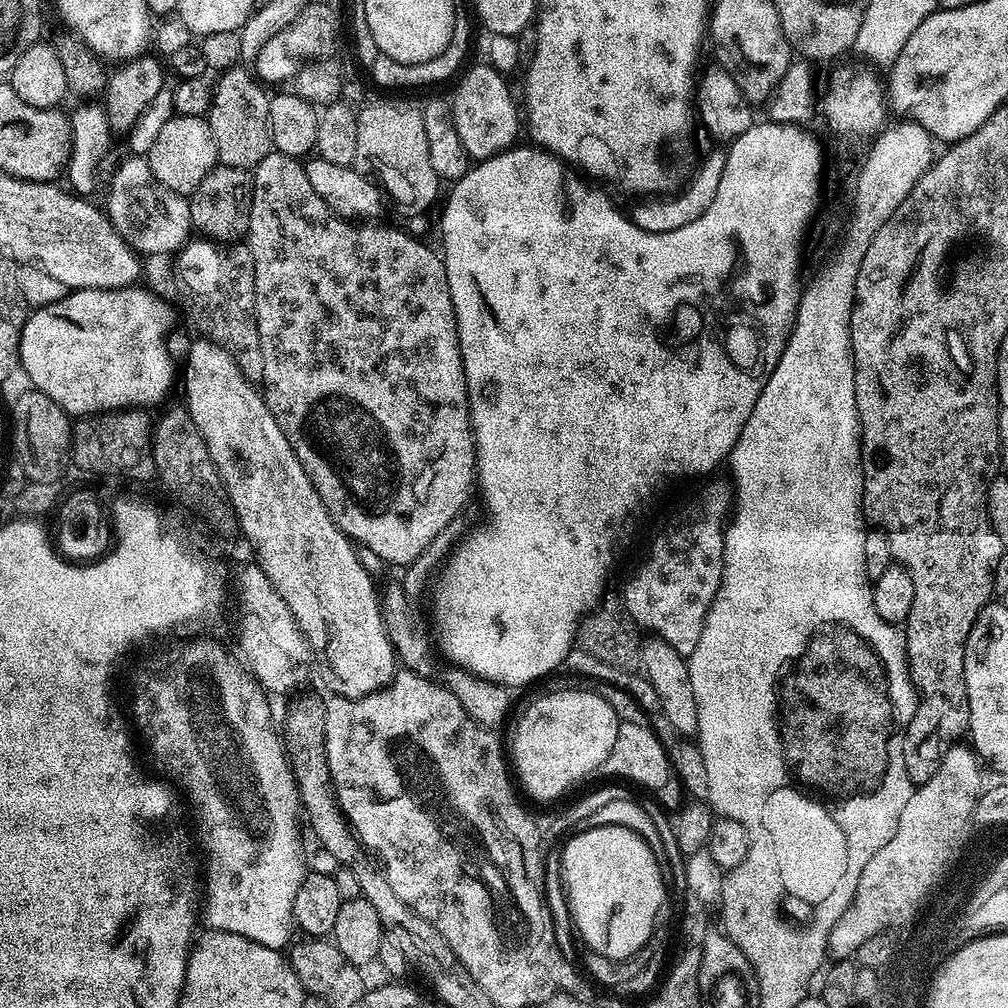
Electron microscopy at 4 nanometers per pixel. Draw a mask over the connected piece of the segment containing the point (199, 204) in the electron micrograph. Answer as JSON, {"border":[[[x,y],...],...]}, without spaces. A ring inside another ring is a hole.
{"border":[[[220,164],[212,168],[192,191],[188,200],[193,229],[201,237],[222,244],[240,242],[247,237],[252,205],[252,176],[245,169]]]}

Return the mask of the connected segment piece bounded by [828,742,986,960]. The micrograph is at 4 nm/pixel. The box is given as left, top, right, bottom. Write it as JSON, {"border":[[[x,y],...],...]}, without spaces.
{"border":[[[957,742],[950,745],[946,750],[946,754],[942,758],[942,762],[938,766],[936,772],[931,773],[927,777],[928,780],[924,785],[913,787],[910,794],[910,802],[906,802],[906,806],[902,809],[902,814],[898,814],[898,830],[894,830],[894,838],[890,838],[890,842],[886,842],[886,846],[882,846],[882,850],[878,850],[878,854],[874,854],[874,858],[870,858],[870,862],[866,862],[866,870],[862,870],[862,878],[858,878],[858,890],[854,890],[854,898],[850,902],[850,906],[842,914],[842,918],[838,920],[834,926],[834,930],[830,932],[830,938],[828,939],[828,951],[836,960],[846,960],[855,957],[858,946],[862,946],[862,942],[866,942],[866,938],[874,938],[878,934],[886,932],[888,928],[894,924],[899,923],[900,920],[907,919],[912,915],[913,909],[922,907],[920,896],[924,896],[924,892],[928,892],[928,886],[932,880],[936,879],[936,876],[940,875],[940,871],[944,864],[947,864],[948,856],[952,855],[960,835],[960,828],[963,827],[964,819],[967,819],[970,811],[975,810],[976,804],[979,802],[982,789],[985,787],[984,776],[980,773],[982,769],[982,761],[979,756],[976,755],[976,749],[969,746],[964,742]]]}

